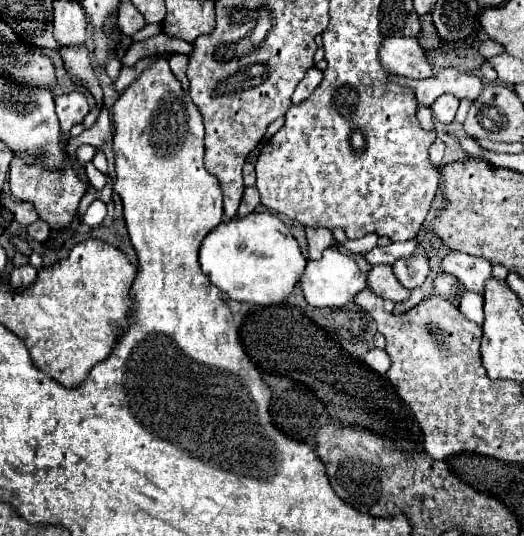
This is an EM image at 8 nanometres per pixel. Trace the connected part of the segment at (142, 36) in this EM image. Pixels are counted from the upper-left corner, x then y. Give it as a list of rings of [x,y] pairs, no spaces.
[[[148,24],[148,26],[144,26],[140,32],[136,32],[136,34],[132,36],[132,40],[146,40],[146,38],[156,36],[156,34],[160,34],[160,32],[162,32],[162,26],[160,26],[160,24]]]

